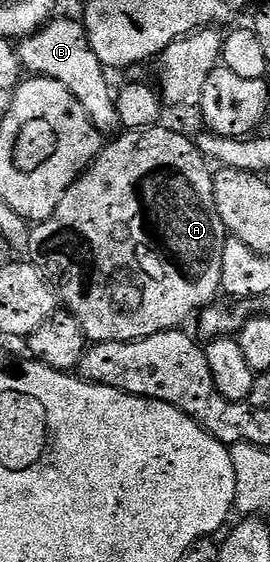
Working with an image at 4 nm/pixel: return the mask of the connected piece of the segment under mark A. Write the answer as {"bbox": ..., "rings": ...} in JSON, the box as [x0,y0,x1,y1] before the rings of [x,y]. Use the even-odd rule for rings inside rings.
{"bbox":[26,124,230,343],"rings":[[[161,124],[146,130],[127,131],[115,137],[112,140],[114,142],[109,145],[107,143],[101,149],[91,168],[81,174],[79,180],[65,192],[58,208],[54,208],[54,216],[31,227],[26,251],[27,261],[39,268],[52,283],[63,309],[69,310],[78,320],[78,324],[82,324],[82,332],[86,332],[89,343],[133,342],[183,327],[187,318],[195,319],[201,310],[205,310],[219,299],[216,297],[221,297],[222,248],[230,235],[222,224],[222,216],[218,216],[218,208],[214,204],[214,174],[195,141],[166,126]]]}

